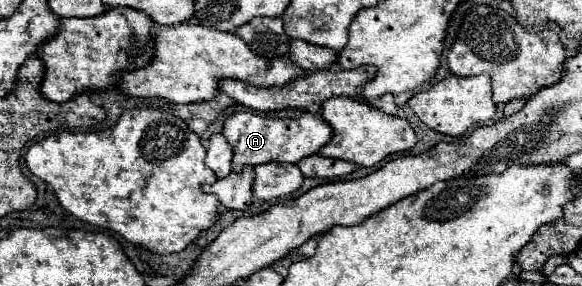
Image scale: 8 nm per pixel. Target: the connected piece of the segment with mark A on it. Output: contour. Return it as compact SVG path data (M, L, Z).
M234 113L224 121L222 135L228 139L234 151L232 171L240 173L244 165L260 165L270 161L280 163L298 163L300 159L314 155L322 145L326 145L332 137L330 125L314 113L302 113L300 117L264 117L256 113Z

